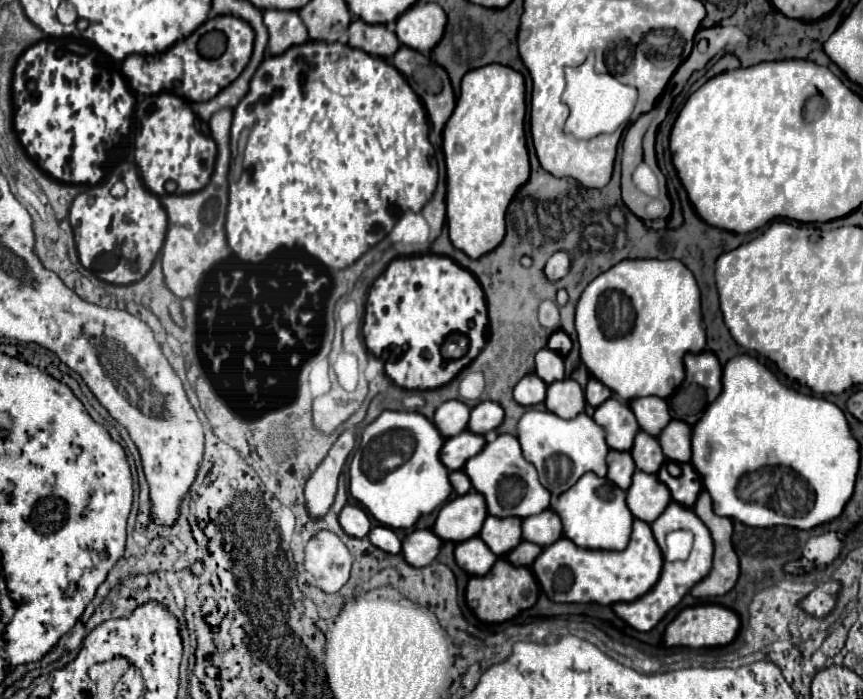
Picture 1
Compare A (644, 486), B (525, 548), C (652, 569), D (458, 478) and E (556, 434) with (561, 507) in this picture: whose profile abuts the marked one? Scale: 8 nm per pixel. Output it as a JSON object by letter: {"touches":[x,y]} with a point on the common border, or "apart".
{"A":{"touches":[627,506]},"B":"apart","C":{"touches":[601,550]},"D":"apart","E":{"touches":[576,482]}}

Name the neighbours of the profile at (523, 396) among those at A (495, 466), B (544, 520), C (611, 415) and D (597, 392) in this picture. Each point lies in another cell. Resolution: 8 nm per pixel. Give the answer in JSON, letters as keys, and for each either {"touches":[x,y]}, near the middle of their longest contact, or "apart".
{"A":"apart","B":"apart","C":"apart","D":"apart"}

